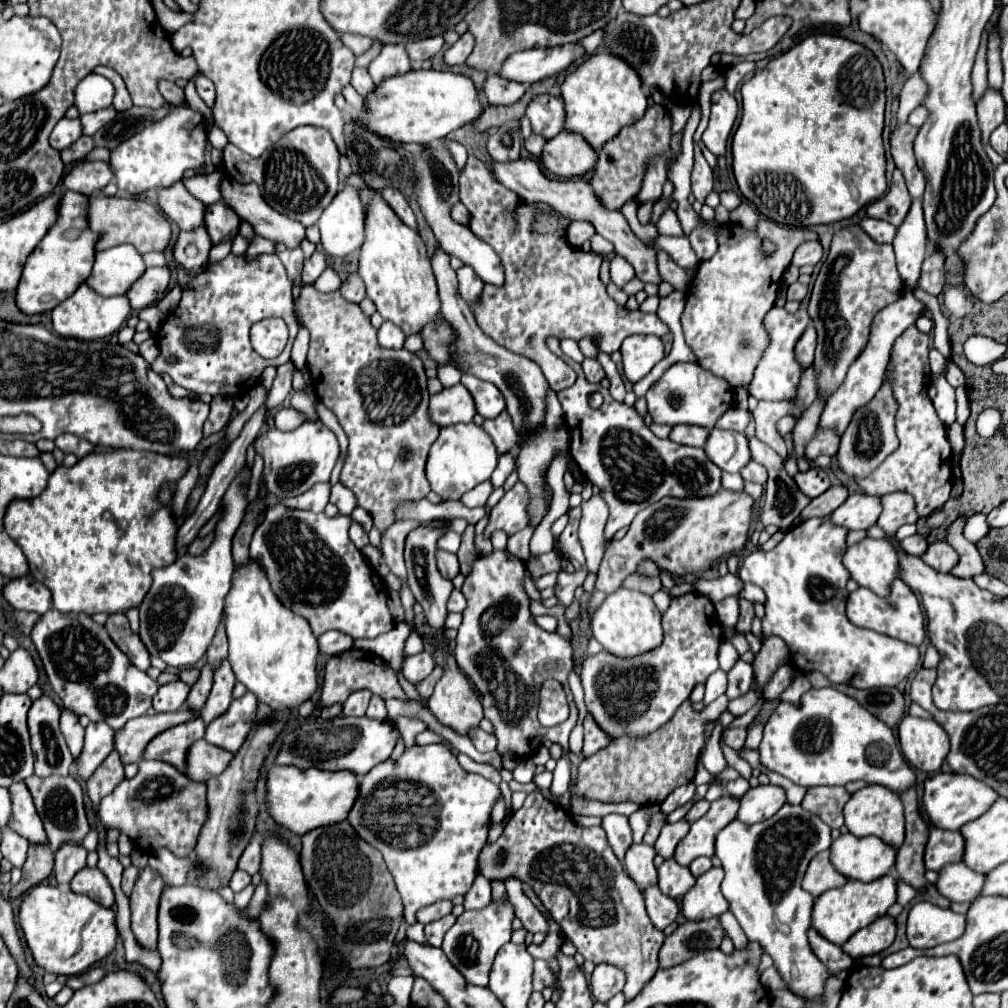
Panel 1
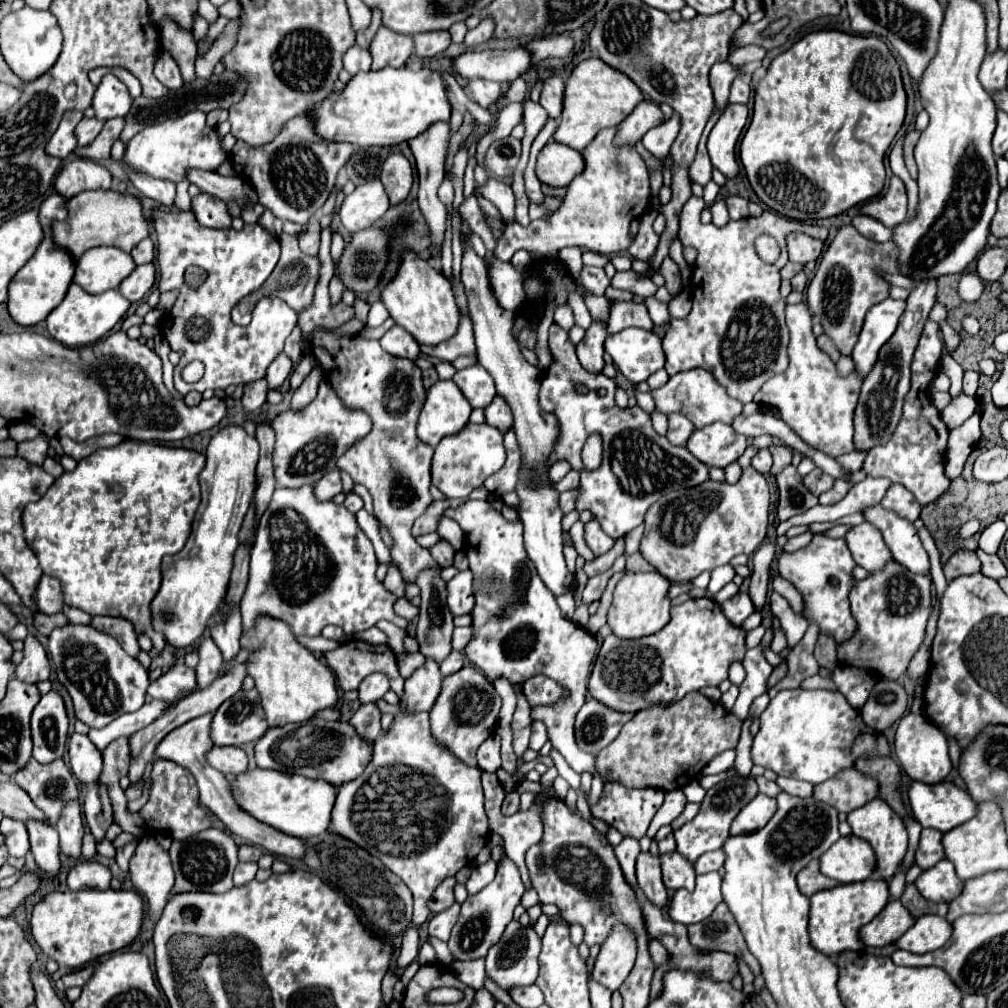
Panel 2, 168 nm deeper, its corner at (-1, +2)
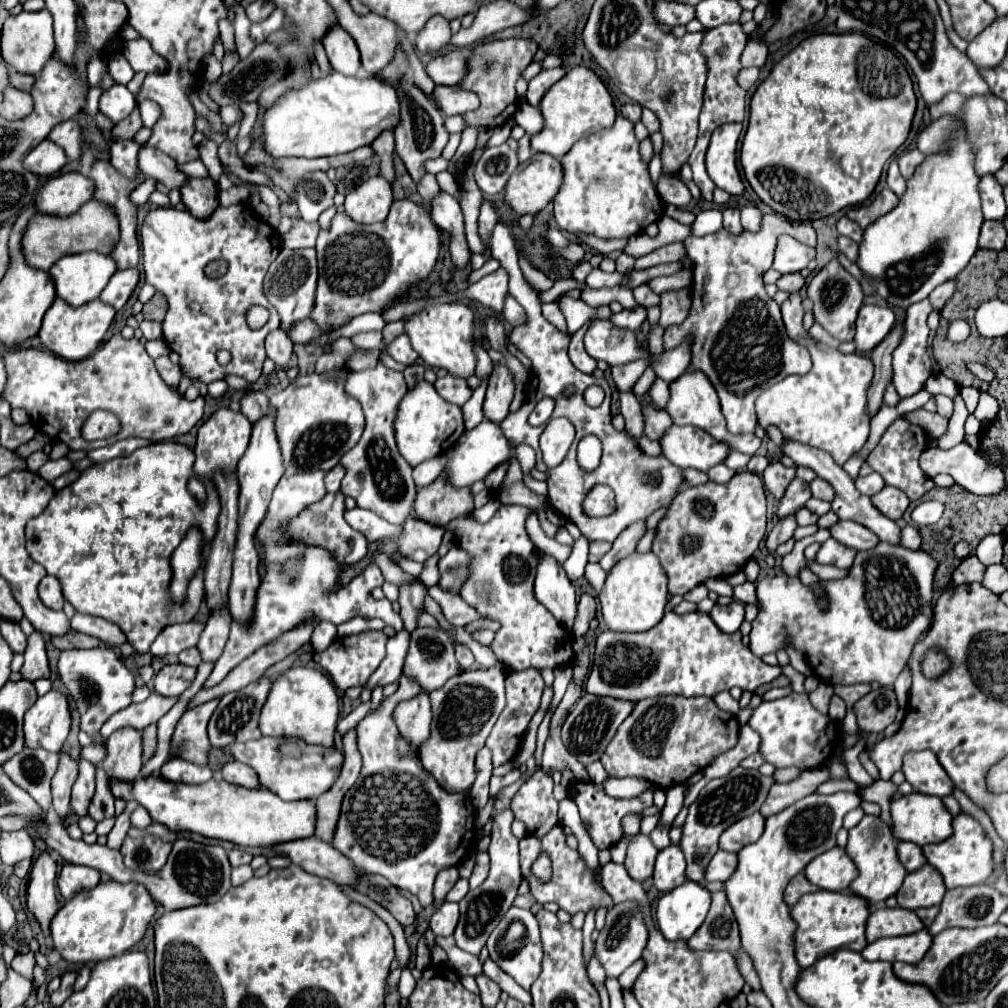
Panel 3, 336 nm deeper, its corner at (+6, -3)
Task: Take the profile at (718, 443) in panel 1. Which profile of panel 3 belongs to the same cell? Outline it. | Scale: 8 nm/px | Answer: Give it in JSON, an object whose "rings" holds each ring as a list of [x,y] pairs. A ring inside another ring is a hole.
{"rings":[[[671,426],[661,438],[663,454],[679,468],[695,468],[701,472],[721,464],[731,452],[727,442],[715,440],[697,426]]]}

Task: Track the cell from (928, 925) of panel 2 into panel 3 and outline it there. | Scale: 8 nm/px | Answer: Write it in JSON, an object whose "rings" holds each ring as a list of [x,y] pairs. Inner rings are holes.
{"rings":[[[923,928],[915,934],[897,936],[897,938],[881,938],[873,944],[867,944],[867,948],[861,952],[865,960],[887,960],[887,962],[907,962],[917,964],[923,960],[923,956],[929,952],[933,944],[933,936]]]}

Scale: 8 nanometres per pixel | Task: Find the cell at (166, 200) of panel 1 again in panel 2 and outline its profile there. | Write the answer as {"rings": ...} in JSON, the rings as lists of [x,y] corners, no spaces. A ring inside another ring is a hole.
{"rings":[[[126,167],[128,179],[132,181],[132,185],[144,193],[146,197],[162,203],[164,207],[172,207],[174,205],[174,183],[172,181],[156,181],[154,177],[144,177],[144,173],[132,173],[132,169]]]}

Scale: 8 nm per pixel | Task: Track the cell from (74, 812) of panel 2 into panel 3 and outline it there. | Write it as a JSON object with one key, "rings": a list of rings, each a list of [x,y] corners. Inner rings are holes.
{"rings":[[[61,752],[61,760],[59,760],[59,768],[57,774],[53,776],[53,812],[57,814],[59,820],[65,820],[67,814],[71,812],[71,804],[69,804],[69,796],[71,796],[71,786],[77,778],[77,762],[73,758],[69,758],[69,754]]]}

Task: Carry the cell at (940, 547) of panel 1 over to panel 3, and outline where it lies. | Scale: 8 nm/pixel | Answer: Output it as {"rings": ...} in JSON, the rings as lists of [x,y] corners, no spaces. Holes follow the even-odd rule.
{"rings":[[[975,554],[961,560],[961,564],[953,572],[953,584],[967,584],[967,582],[981,582],[985,566],[979,562]]]}

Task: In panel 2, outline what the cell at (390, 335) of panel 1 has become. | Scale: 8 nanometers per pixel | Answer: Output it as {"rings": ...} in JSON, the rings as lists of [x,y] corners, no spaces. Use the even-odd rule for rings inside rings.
{"rings":[[[394,325],[382,339],[380,345],[386,353],[392,353],[394,357],[404,357],[414,361],[420,355],[420,345],[416,343],[416,339],[402,327]]]}

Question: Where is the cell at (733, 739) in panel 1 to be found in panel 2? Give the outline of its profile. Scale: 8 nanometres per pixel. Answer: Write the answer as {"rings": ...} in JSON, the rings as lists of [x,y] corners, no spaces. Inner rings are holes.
{"rings":[[[688,693],[680,701],[672,705],[658,705],[654,709],[642,709],[636,713],[620,731],[620,735],[598,753],[596,767],[598,775],[606,781],[620,781],[624,787],[652,787],[662,791],[682,789],[690,781],[694,781],[702,769],[722,751],[734,749],[740,739],[742,721],[734,717],[728,709],[724,709],[718,701],[706,699],[702,693]]]}

